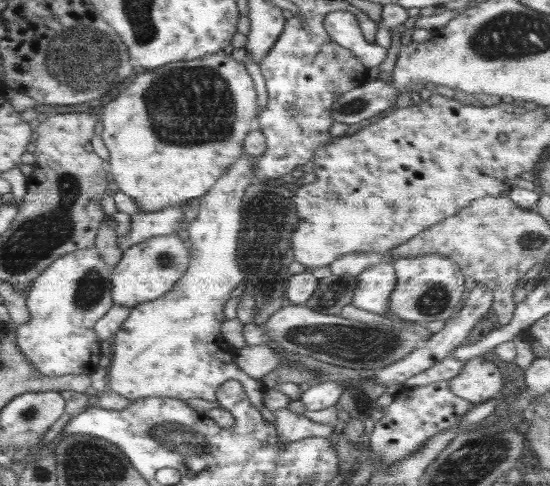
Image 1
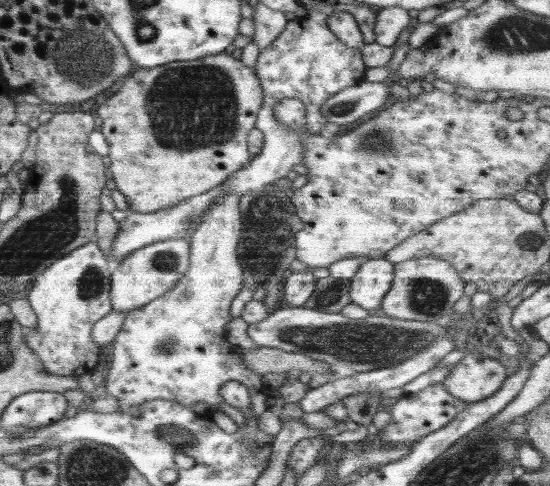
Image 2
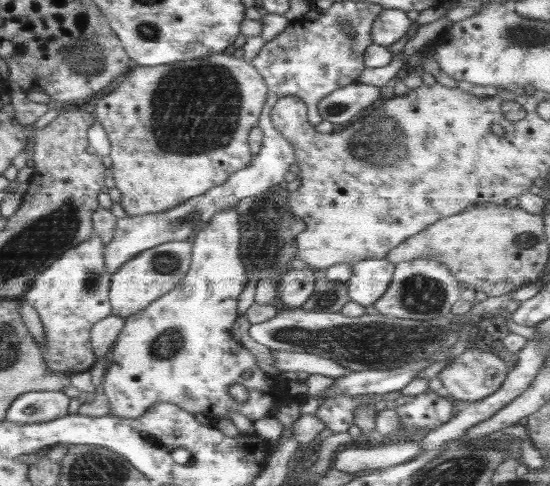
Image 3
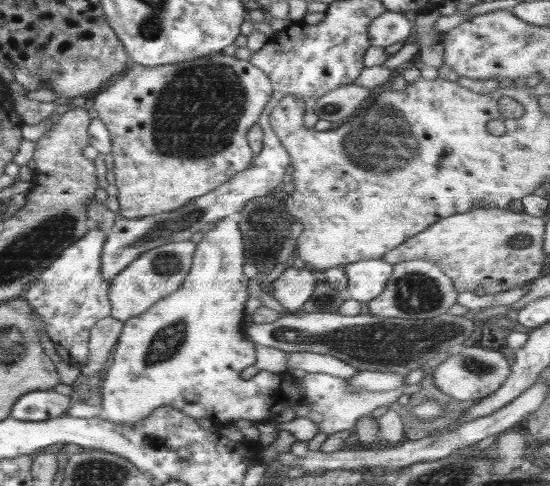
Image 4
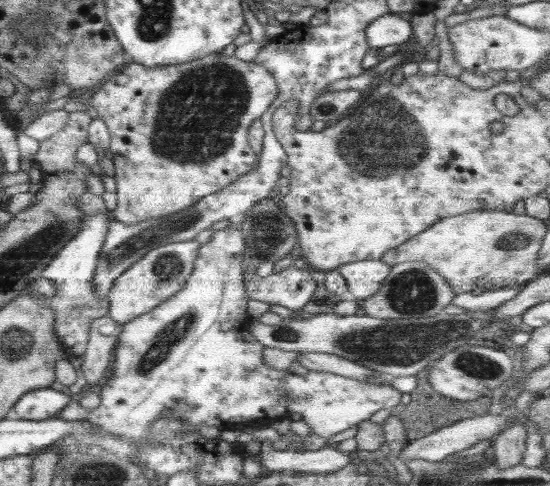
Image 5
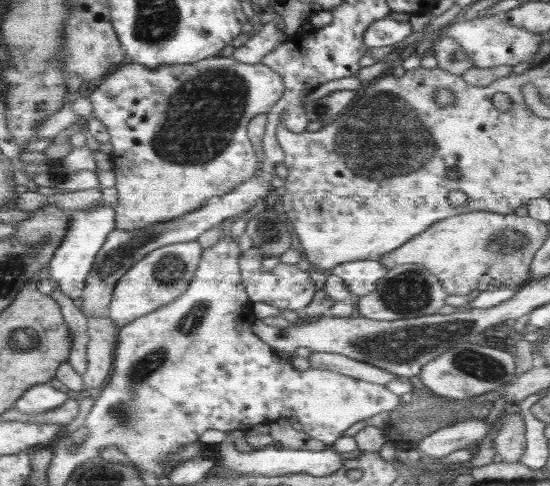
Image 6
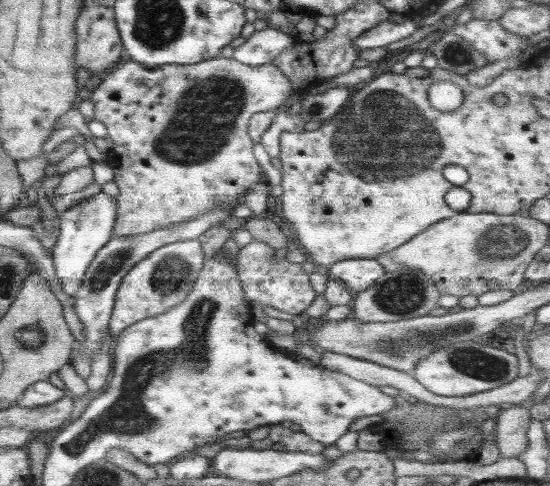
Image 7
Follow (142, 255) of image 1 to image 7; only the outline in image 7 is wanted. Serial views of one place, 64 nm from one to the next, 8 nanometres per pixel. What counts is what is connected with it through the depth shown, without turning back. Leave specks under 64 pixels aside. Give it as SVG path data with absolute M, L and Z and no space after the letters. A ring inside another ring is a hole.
M198 239L171 242L153 250L137 262L118 287L109 320L109 332L117 337L125 328L149 316L164 314L180 304L198 281L204 265L204 253Z

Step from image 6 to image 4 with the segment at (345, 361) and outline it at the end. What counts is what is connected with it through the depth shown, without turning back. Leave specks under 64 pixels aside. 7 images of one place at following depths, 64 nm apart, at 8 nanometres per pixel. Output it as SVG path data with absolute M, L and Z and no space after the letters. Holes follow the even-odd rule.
M290 352L287 356L287 368L301 368L307 373L331 374L343 379L352 378L359 373L354 366L350 366L332 355L317 352Z

